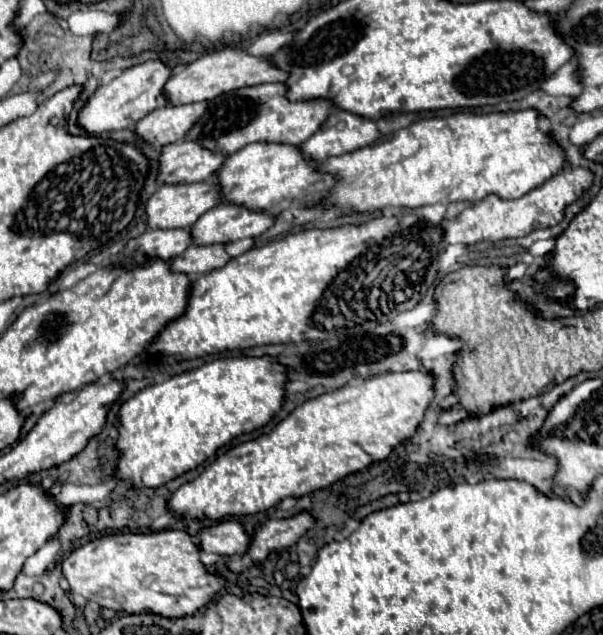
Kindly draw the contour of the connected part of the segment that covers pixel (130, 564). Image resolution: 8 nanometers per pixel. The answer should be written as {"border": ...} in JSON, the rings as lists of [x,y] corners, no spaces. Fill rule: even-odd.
{"border":[[[160,531],[160,533],[122,533],[106,535],[96,541],[78,547],[62,561],[64,577],[68,579],[72,593],[96,601],[102,607],[126,613],[156,613],[162,617],[186,617],[204,607],[212,597],[226,587],[226,579],[218,573],[210,573],[200,561],[200,547],[184,531]]]}

